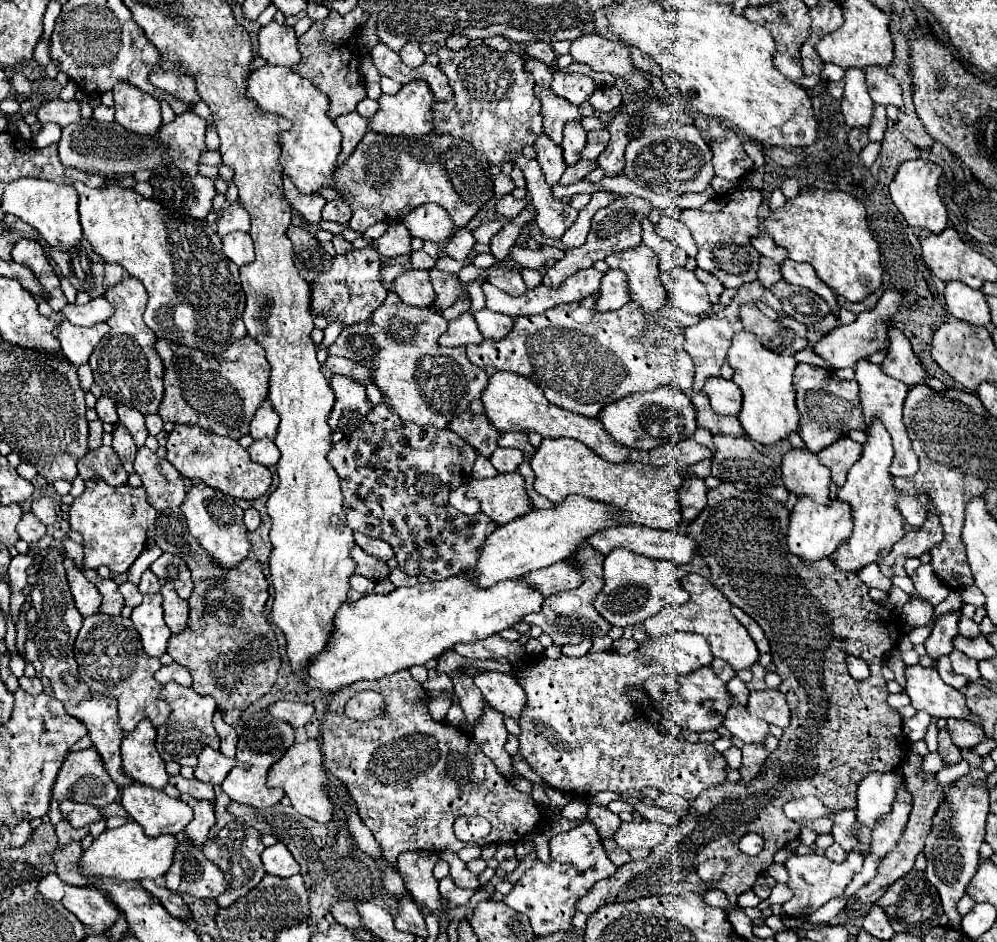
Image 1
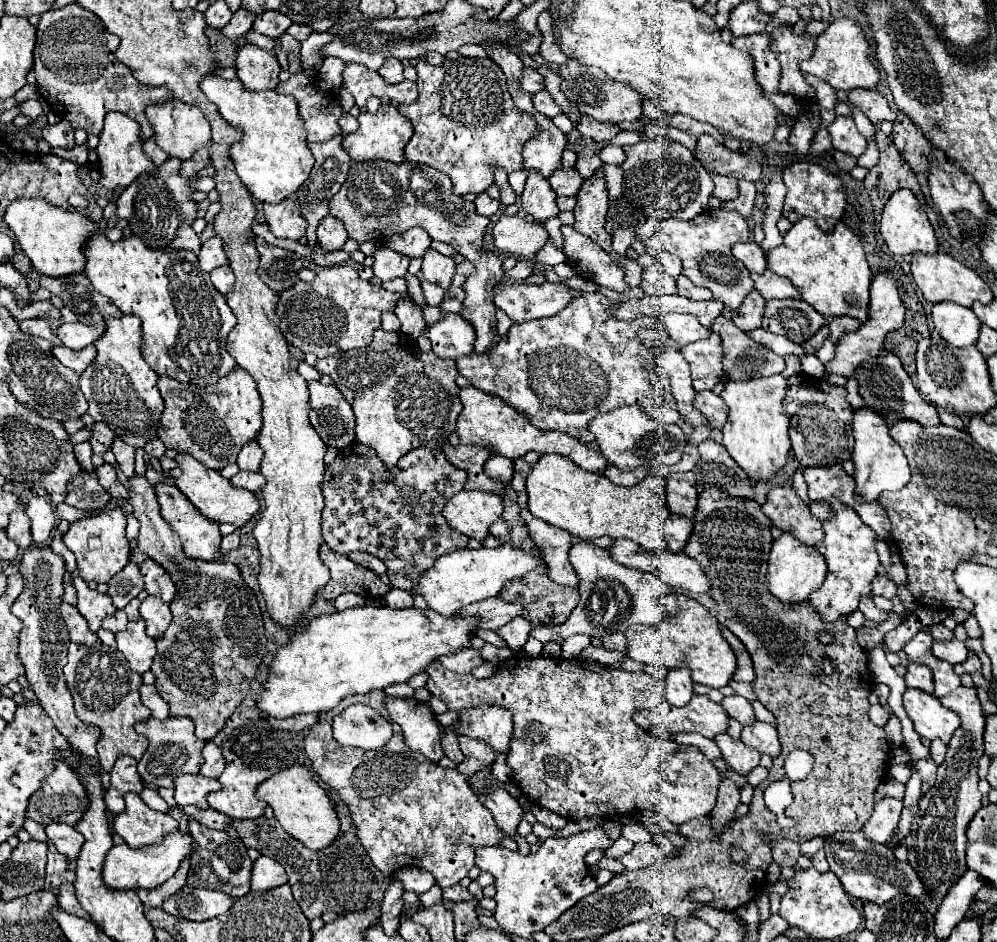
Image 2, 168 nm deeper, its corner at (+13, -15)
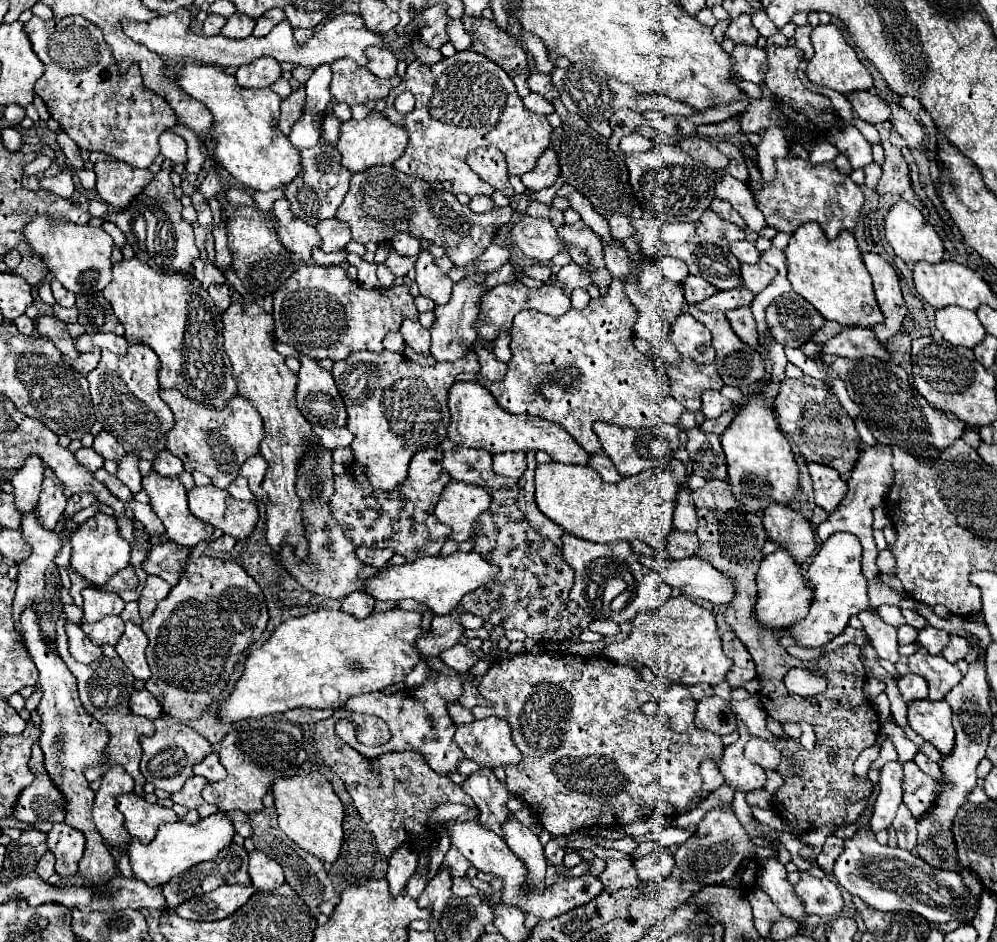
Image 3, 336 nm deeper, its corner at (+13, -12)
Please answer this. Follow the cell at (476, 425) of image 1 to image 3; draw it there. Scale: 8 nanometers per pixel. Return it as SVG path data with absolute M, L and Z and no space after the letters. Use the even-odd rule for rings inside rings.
M454 446L444 452L444 468L458 482L464 482L464 476L474 476L472 482L492 496L492 504L484 514L488 518L482 516L480 524L474 524L472 542L474 552L484 556L490 564L496 564L500 572L492 578L494 582L482 584L476 592L462 598L460 604L464 610L484 618L486 624L502 626L506 630L522 630L526 636L542 644L576 638L588 630L592 616L582 612L578 604L568 598L574 584L572 566L562 558L556 544L550 538L536 534L526 516L518 510L517 480L498 476L492 470L490 452L464 446Z

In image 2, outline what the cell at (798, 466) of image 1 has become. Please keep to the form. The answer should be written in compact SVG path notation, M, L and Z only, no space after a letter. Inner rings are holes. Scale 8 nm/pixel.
M774 485L768 491L768 499L762 505L762 511L770 517L772 525L794 533L808 545L816 545L824 539L822 523L810 513L808 505L798 497L794 487Z

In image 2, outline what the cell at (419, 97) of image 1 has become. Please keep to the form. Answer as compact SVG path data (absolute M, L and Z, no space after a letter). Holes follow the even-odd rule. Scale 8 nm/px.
M380 105L376 113L360 113L358 117L358 131L348 133L342 141L342 147L348 151L348 155L356 161L370 161L370 159L384 159L392 163L404 161L404 145L412 137L412 123L408 123L408 117L404 117L396 105Z

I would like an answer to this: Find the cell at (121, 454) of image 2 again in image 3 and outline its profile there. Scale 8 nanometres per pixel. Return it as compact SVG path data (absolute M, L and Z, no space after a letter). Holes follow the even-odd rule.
M128 454L124 456L124 460L118 464L118 472L116 472L116 478L122 480L134 494L142 490L142 474L138 470L138 458Z

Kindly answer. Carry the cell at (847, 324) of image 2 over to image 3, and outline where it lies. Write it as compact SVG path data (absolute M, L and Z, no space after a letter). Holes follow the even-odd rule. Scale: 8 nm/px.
M844 328L840 336L834 336L828 344L824 344L822 354L834 354L844 358L862 358L862 356L874 356L880 360L888 360L890 352L884 348L884 344L878 342L874 332L870 328Z

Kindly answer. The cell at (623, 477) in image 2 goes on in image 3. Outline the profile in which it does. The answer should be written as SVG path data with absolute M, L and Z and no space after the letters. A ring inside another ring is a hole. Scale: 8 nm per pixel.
M594 454L594 456L590 456L588 466L590 466L590 468L594 468L594 470L602 476L602 480L604 480L604 482L614 484L614 482L622 480L622 476L616 472L614 464L612 464L612 462L608 460L608 456L604 456L604 454Z

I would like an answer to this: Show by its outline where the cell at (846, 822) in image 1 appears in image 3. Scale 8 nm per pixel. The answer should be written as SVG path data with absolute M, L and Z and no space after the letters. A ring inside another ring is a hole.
M860 830L854 838L846 840L846 850L834 864L834 876L846 892L862 898L876 910L912 912L934 924L950 920L970 924L980 906L980 896L970 894L958 872L932 868L912 852L880 846L872 830Z

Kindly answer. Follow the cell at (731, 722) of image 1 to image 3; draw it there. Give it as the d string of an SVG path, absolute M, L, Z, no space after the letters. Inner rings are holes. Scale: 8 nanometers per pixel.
M737 718L737 729L740 734L738 742L730 744L724 748L724 756L718 764L722 776L724 776L724 782L728 786L732 786L734 790L738 792L752 792L752 790L758 790L758 788L764 788L764 782L766 782L766 774L762 768L756 768L754 764L748 764L748 760L744 760L744 744L750 739L745 724Z

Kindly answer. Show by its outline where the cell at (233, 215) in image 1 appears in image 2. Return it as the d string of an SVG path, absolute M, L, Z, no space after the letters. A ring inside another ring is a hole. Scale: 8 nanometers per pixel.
M218 235L210 237L200 247L200 251L198 251L198 263L200 263L202 271L212 271L214 267L228 263L228 257L226 257L224 247L222 247L222 239Z

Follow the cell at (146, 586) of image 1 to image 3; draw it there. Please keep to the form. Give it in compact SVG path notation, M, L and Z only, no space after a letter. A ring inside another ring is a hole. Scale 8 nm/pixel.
M128 602L126 608L124 608L124 612L122 612L120 616L122 616L124 622L130 620L130 622L134 622L136 626L142 624L142 618L140 618L140 614L138 614L138 602Z

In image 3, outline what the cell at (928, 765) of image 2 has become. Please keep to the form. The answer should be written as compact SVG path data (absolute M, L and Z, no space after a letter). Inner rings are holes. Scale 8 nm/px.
M914 762L904 764L904 778L902 778L902 802L912 812L914 820L924 818L938 796L938 784L930 776L924 776Z

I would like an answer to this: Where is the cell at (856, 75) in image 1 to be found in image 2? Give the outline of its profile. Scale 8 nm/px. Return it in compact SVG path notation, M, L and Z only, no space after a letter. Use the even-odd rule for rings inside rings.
M836 117L834 123L828 127L832 137L832 147L836 151L844 151L848 155L862 155L866 149L866 139L856 129L852 117Z

